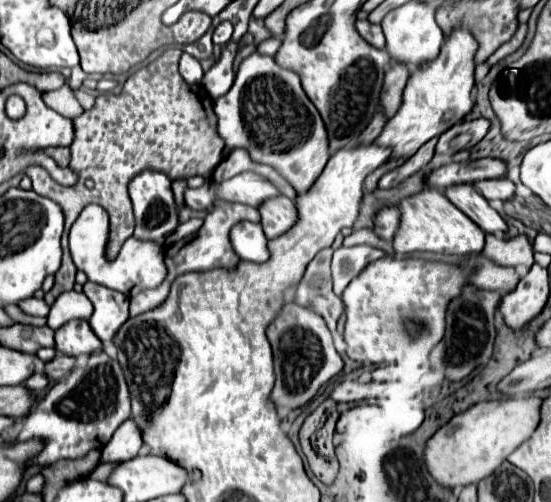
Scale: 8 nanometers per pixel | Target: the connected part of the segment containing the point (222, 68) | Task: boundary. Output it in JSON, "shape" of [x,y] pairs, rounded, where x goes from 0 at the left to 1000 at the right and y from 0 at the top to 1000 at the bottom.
{"shape":[[[417,82],[403,100],[396,124],[370,147],[367,171],[377,179],[377,187],[392,199],[396,191],[407,191],[417,179],[417,167],[425,163],[425,116],[432,102],[432,88]]]}

